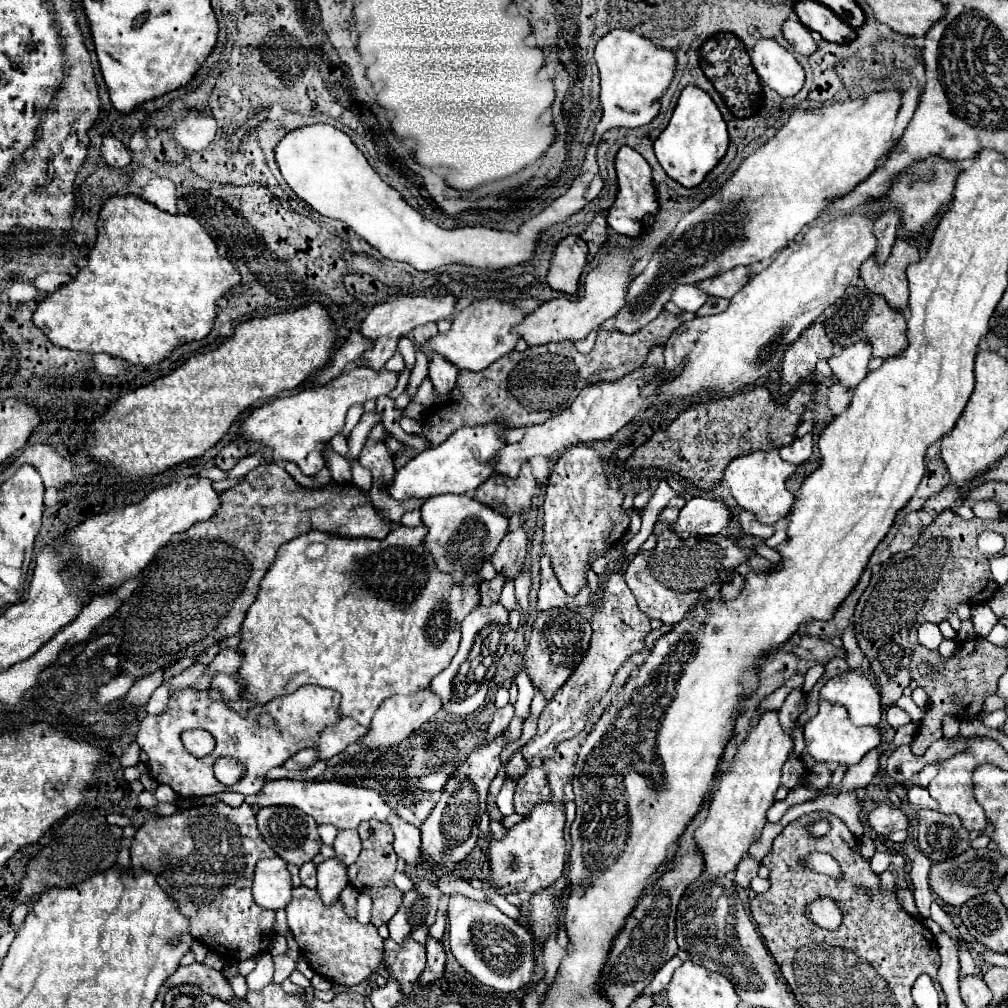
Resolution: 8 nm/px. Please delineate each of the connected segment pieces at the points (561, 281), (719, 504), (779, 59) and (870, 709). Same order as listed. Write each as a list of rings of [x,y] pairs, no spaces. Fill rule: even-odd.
[[[580,236],[562,238],[552,252],[550,270],[546,274],[546,284],[554,290],[576,294],[578,278],[586,266],[588,248]]]
[[[696,496],[688,500],[686,506],[680,510],[676,532],[680,538],[686,538],[690,534],[714,536],[720,534],[728,526],[728,522],[730,522],[730,508],[726,500]]]
[[[756,40],[756,44],[748,48],[748,56],[760,82],[768,84],[780,96],[794,96],[804,86],[804,68],[798,64],[792,52],[788,52],[774,40]]]
[[[846,672],[828,680],[820,690],[820,698],[844,706],[856,726],[876,726],[882,718],[878,690],[858,672]]]

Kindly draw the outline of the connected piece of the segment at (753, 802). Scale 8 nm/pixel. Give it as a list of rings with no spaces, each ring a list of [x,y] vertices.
[[[760,712],[758,722],[746,732],[746,738],[736,746],[736,754],[728,764],[728,772],[720,776],[718,790],[712,796],[706,822],[696,828],[694,840],[704,854],[706,872],[724,876],[738,866],[744,852],[760,836],[766,824],[766,812],[774,804],[774,794],[780,788],[782,766],[794,748],[792,736],[780,728],[778,712]]]

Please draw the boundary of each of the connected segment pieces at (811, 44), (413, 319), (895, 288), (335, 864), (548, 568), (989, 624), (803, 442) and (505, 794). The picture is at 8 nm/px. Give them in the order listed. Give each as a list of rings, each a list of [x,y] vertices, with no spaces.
[[[788,18],[788,20],[782,24],[782,32],[784,32],[786,42],[788,42],[796,52],[808,56],[808,54],[812,54],[812,52],[816,50],[816,42],[814,42],[814,38],[810,36],[810,30],[804,28],[802,22]]]
[[[404,294],[404,296],[398,296],[398,298],[392,300],[392,302],[376,304],[376,306],[368,312],[368,316],[364,318],[362,330],[360,330],[364,336],[370,336],[370,338],[376,342],[374,348],[372,348],[368,354],[362,356],[364,362],[366,362],[366,366],[376,368],[376,370],[384,368],[386,360],[394,354],[396,344],[398,344],[398,340],[400,340],[402,336],[406,336],[412,328],[422,326],[422,324],[426,324],[426,322],[438,322],[438,320],[442,320],[442,318],[452,318],[454,308],[456,308],[456,302],[458,302],[458,298],[456,298],[454,294],[446,294],[446,296]]]
[[[898,238],[884,264],[878,264],[874,256],[864,260],[860,266],[860,278],[870,292],[882,294],[892,308],[904,310],[908,306],[908,282],[904,272],[906,266],[918,258],[918,248]]]
[[[324,860],[318,866],[318,894],[324,904],[334,904],[342,888],[348,884],[348,868],[340,860]]]
[[[542,554],[540,560],[540,570],[542,570],[542,582],[540,582],[540,592],[538,592],[538,610],[548,610],[548,608],[560,608],[560,606],[584,606],[590,602],[590,588],[584,584],[578,596],[568,596],[564,588],[558,584],[556,572],[552,568],[550,556]]]
[[[974,604],[972,606],[972,620],[974,620],[974,630],[978,636],[988,636],[994,624],[998,622],[996,614],[990,610],[988,604]]]
[[[812,434],[800,436],[792,444],[782,446],[780,448],[780,456],[782,456],[782,460],[792,462],[796,466],[802,464],[802,462],[806,462],[812,456]]]
[[[507,780],[496,798],[496,804],[503,816],[508,816],[515,812],[513,803],[515,787],[516,782]]]

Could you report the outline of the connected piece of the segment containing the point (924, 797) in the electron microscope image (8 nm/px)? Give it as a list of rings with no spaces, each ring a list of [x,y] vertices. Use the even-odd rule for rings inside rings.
[[[910,786],[908,800],[918,808],[930,808],[930,810],[938,808],[938,802],[928,794],[928,788],[922,788],[922,786]]]

